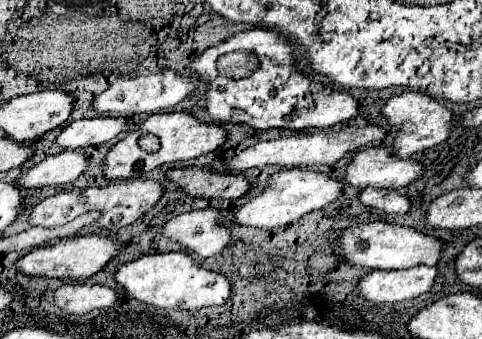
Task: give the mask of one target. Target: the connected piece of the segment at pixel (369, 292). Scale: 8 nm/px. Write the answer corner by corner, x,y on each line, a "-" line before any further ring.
413,266
407,270
373,270
359,282
359,292
371,302
403,302
433,288
437,268

